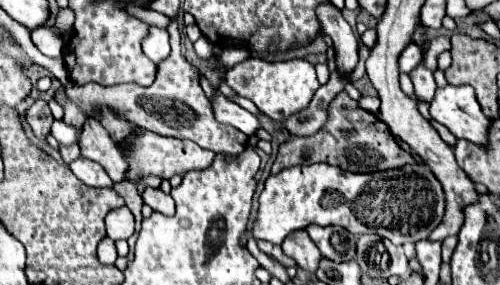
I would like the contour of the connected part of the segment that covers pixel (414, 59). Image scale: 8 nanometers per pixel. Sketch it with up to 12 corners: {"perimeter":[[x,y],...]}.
{"perimeter":[[414,43],[398,59],[400,73],[410,73],[420,61],[422,51]]}

